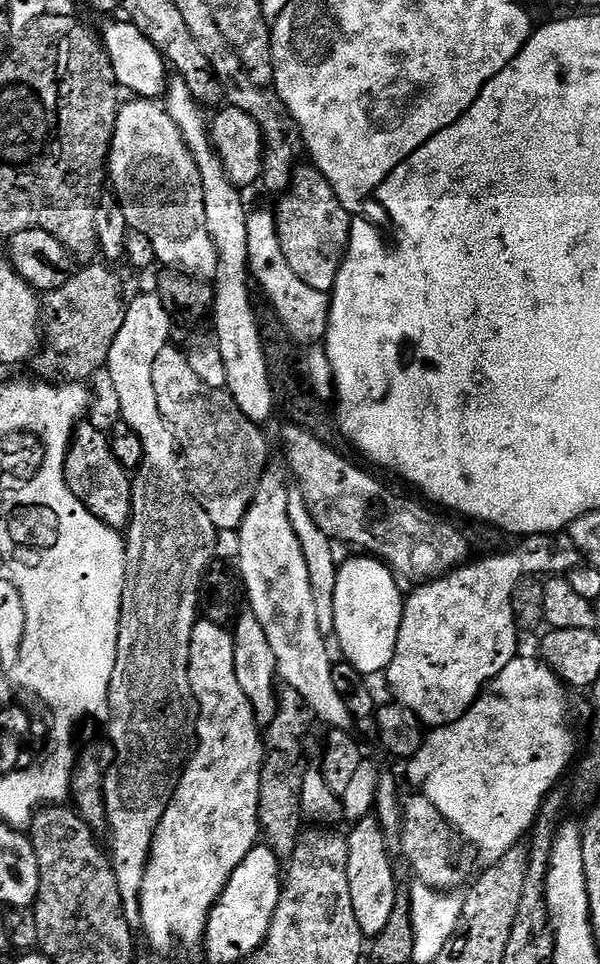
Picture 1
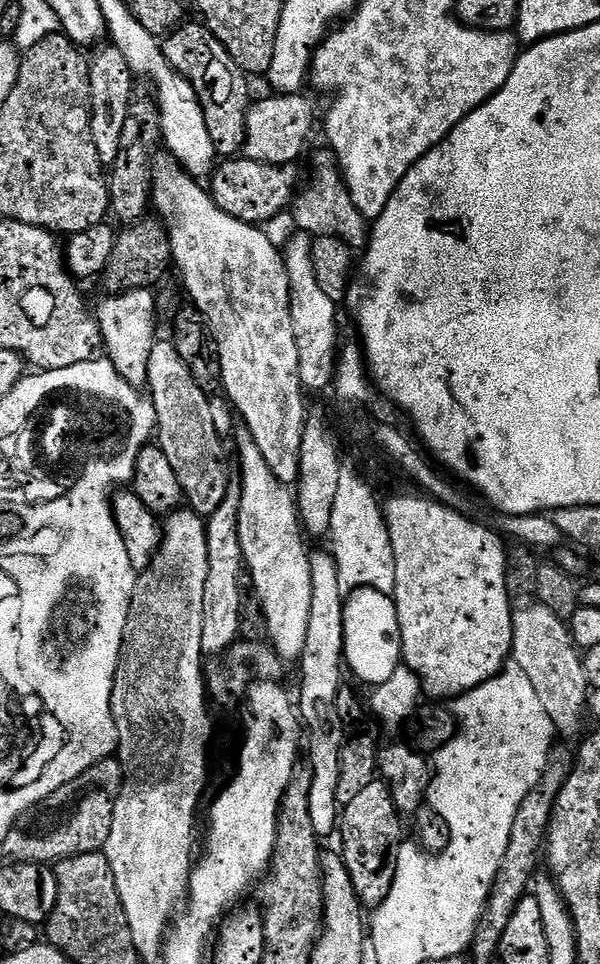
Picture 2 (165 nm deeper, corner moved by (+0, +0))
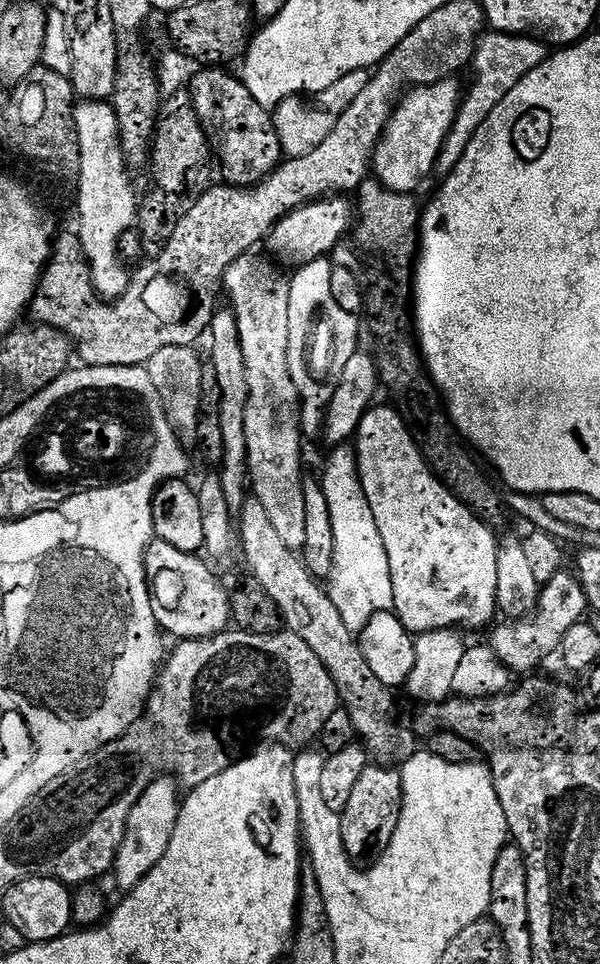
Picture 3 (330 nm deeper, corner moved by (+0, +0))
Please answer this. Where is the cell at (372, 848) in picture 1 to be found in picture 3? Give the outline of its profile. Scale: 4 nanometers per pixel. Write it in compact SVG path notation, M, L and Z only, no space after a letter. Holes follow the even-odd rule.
M370 766L358 780L350 794L350 802L346 802L344 811L340 813L342 822L342 846L346 846L346 854L357 862L372 862L384 855L390 846L390 838L394 838L394 830L398 830L398 818L404 805L404 777L392 766Z

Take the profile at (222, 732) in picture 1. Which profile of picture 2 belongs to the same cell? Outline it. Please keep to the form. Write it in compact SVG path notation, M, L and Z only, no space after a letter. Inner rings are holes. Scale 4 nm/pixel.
M239 475L228 477L226 496L222 498L214 514L206 517L206 554L210 558L210 570L206 574L206 598L202 618L202 650L215 658L236 643L240 635L240 572L245 571L241 543L239 541L239 503L242 502L242 482Z

